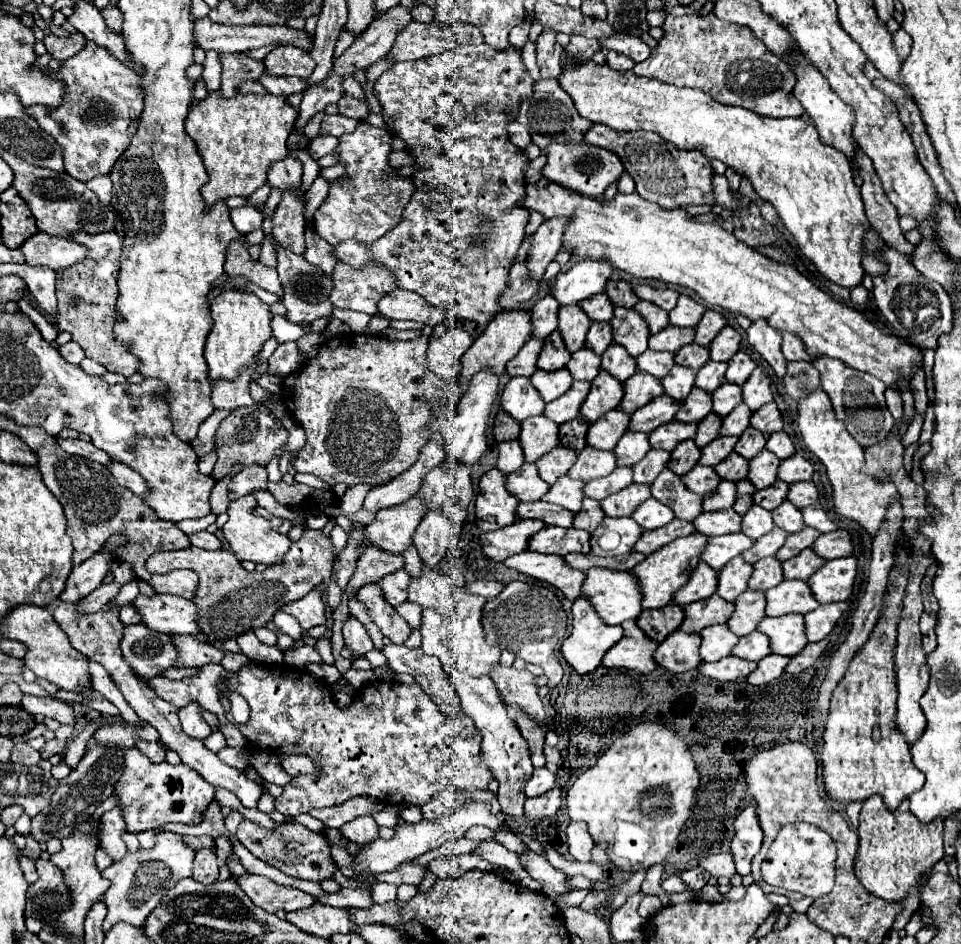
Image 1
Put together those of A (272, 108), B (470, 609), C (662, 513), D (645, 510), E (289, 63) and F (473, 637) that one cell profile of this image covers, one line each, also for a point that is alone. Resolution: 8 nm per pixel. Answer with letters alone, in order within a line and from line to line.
A
B F
C D
E

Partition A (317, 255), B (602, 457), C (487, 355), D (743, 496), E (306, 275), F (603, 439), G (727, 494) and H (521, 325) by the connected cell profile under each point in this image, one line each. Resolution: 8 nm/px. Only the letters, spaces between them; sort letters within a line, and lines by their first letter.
A
B
C H
D
E
F
G

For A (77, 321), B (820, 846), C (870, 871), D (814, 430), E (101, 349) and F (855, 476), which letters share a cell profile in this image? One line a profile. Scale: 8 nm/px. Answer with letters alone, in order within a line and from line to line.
A E
B
C
D F

